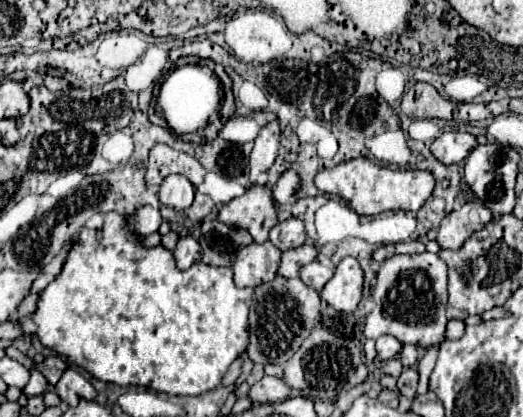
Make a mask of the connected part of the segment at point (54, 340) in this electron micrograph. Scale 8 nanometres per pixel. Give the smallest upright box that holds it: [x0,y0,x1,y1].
[32,212,254,396]

